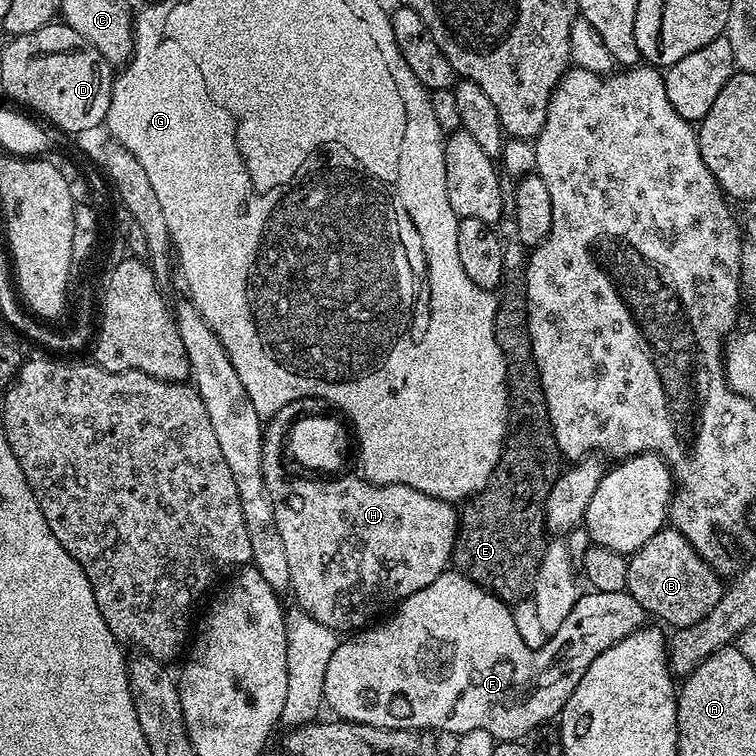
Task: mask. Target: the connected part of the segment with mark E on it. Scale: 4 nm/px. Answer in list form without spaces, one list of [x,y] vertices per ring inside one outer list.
[[[526,398],[524,422],[516,428],[514,438],[504,437],[500,461],[492,471],[488,484],[481,492],[463,501],[459,509],[456,545],[452,551],[452,564],[455,571],[461,572],[466,578],[485,588],[487,592],[492,592],[499,600],[517,602],[529,599],[546,547],[544,527],[546,498],[550,498],[550,486],[554,486],[561,471],[562,457],[556,440],[548,434],[547,416],[544,416],[542,398]]]

